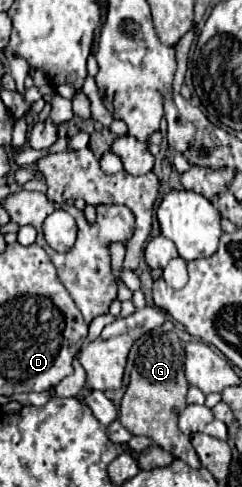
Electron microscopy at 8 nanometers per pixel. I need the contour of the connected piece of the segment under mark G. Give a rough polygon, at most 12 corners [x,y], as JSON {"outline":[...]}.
{"outline":[[175,332],[139,346],[119,422],[200,468],[177,428],[189,382]]}

